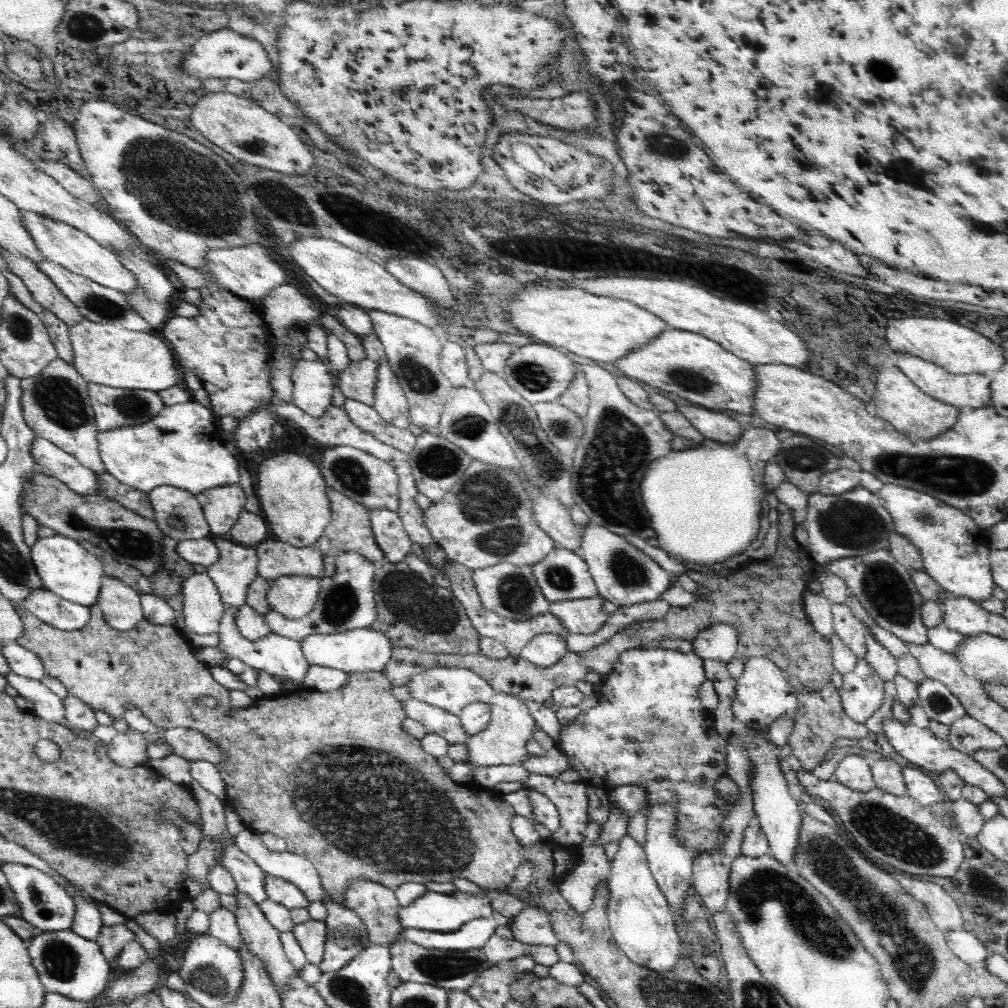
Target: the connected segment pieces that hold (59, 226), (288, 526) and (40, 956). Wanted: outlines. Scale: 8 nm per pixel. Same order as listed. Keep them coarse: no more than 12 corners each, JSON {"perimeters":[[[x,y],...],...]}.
{"perimeters":[[[20,210],[44,259],[124,294],[134,275],[66,222]],[[282,452],[258,468],[275,538],[312,546],[331,519],[321,465]],[[71,929],[28,952],[46,992],[95,999],[109,981],[98,944]]]}

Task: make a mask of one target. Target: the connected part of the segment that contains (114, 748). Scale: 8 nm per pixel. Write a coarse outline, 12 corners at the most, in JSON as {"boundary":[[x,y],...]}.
{"boundary":[[128,727],[107,746],[120,768],[148,765],[151,740]]}

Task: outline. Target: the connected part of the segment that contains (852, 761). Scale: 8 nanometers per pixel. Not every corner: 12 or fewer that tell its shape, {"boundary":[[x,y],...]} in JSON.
{"boundary":[[859,754],[847,755],[836,780],[858,792],[876,787],[870,766]]}

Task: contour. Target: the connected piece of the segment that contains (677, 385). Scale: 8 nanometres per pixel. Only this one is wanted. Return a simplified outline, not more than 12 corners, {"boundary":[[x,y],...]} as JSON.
{"boundary":[[668,330],[614,366],[713,411],[756,416],[757,364]]}

